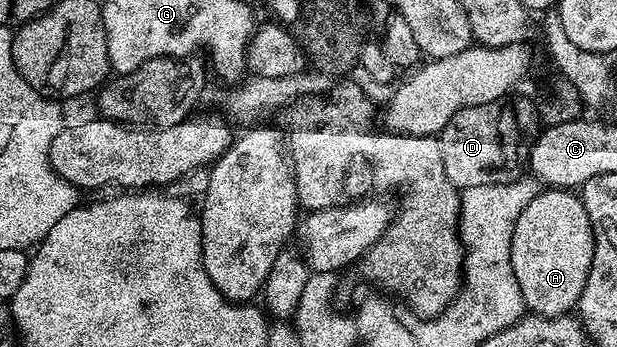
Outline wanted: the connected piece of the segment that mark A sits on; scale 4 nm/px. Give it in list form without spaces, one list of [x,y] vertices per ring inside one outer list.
[[[541,190],[528,203],[526,210],[518,214],[514,238],[510,242],[510,262],[514,266],[514,278],[518,278],[518,290],[522,290],[525,309],[538,316],[569,315],[579,305],[590,274],[595,245],[590,218],[579,195],[568,190]]]

